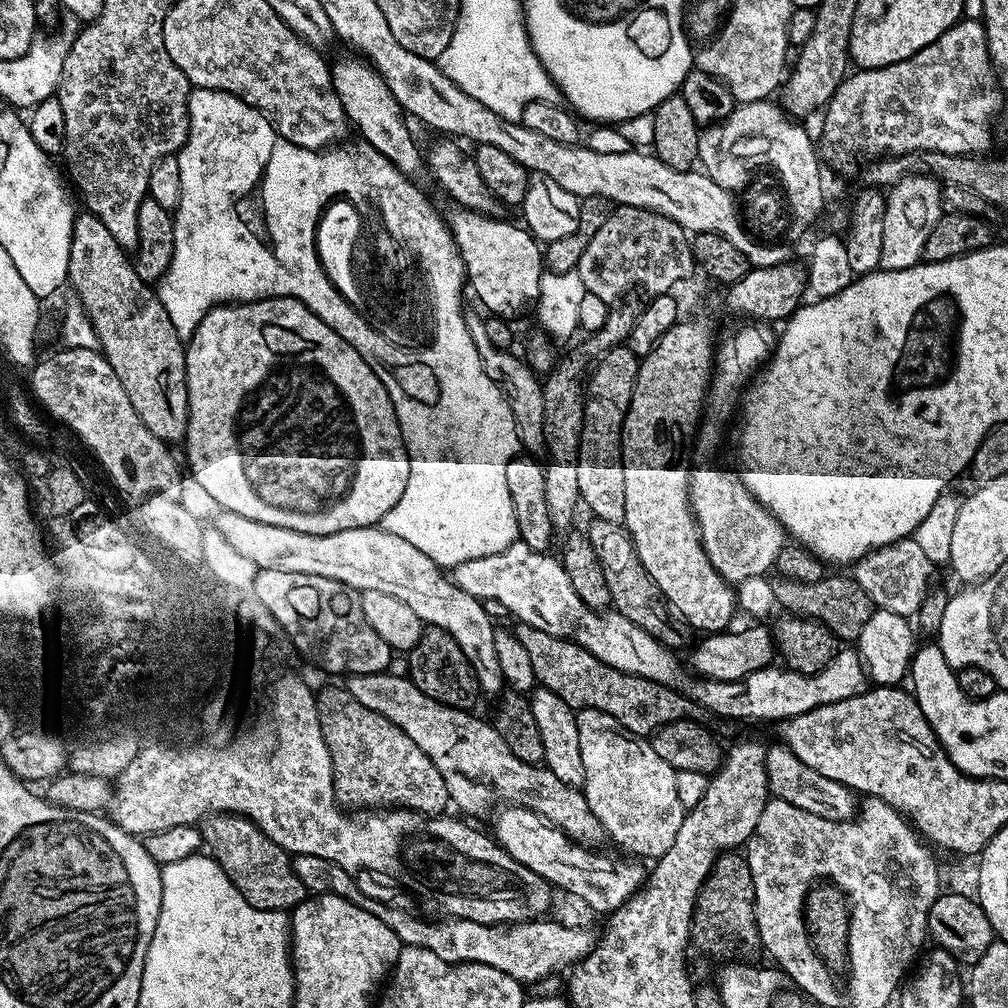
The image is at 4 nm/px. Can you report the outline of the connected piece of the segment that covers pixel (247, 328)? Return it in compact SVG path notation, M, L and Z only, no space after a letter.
M273 296L266 300L250 300L234 304L221 304L200 317L192 339L184 349L186 358L186 386L188 387L188 468L196 484L226 512L242 514L254 522L298 530L302 534L338 534L338 530L370 528L379 525L384 515L402 498L410 478L408 452L400 437L400 418L392 405L386 386L374 370L318 314L312 313L302 302L289 296Z

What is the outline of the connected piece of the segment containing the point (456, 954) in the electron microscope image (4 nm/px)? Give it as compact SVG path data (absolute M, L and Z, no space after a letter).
M306 854L305 856L293 855L292 865L298 874L298 878L302 878L302 882L308 887L309 893L341 896L358 906L362 906L362 910L374 914L374 918L382 918L382 922L386 922L386 926L390 926L390 930L394 930L394 934L400 939L401 945L425 948L434 954L438 954L438 958L442 958L451 964L485 964L486 966L494 966L494 970L502 970L502 974L510 974L510 978L519 980L525 986L531 986L532 983L535 985L548 977L555 977L564 968L566 970L580 963L581 960L588 956L598 939L597 932L595 933L588 928L566 926L559 924L556 920L548 920L549 918L526 920L523 924L510 924L507 926L479 924L478 922L457 920L455 918L440 918L437 919L440 921L435 924L432 920L419 920L418 917L411 916L410 913L403 912L400 908L395 908L395 903L376 900L372 896L367 896L357 886L356 879L346 870L342 870L342 866L338 866L332 860L318 858L314 854Z

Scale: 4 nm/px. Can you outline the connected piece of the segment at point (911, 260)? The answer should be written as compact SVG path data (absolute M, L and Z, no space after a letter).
M928 174L903 176L897 184L887 189L883 223L882 256L880 268L883 271L906 270L924 260L926 238L938 225L942 215L942 185Z

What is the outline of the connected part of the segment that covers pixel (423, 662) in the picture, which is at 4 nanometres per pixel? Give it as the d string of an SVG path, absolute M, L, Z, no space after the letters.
M425 627L418 642L407 653L409 664L408 679L422 694L434 698L439 704L451 708L471 709L478 697L476 674L472 671L472 663L462 654L462 646L450 638L450 634L441 628Z

